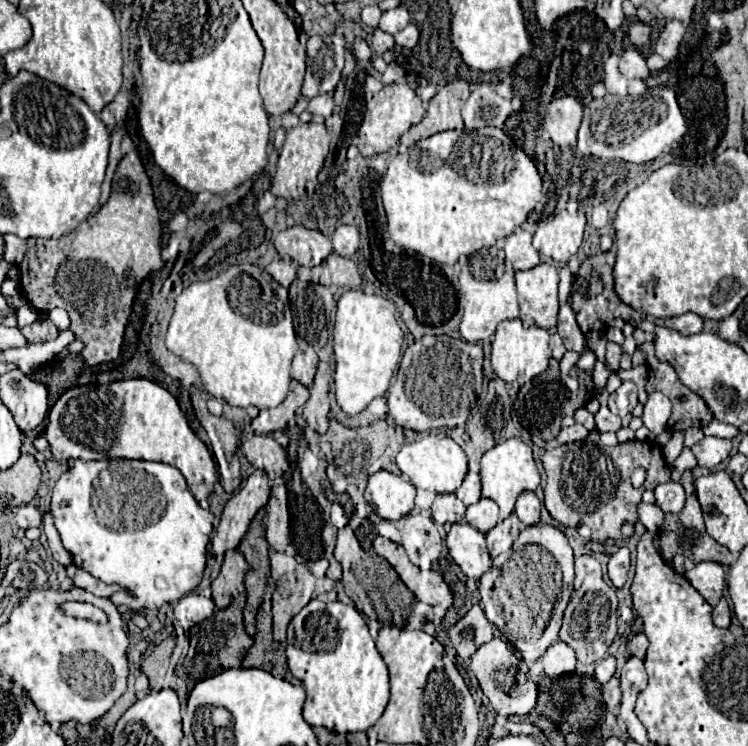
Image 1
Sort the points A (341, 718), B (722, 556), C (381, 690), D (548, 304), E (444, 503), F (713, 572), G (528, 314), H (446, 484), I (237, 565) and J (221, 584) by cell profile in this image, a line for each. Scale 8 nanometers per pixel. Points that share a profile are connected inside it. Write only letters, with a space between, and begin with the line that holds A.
A C
B
D G
E
F
H
I J

